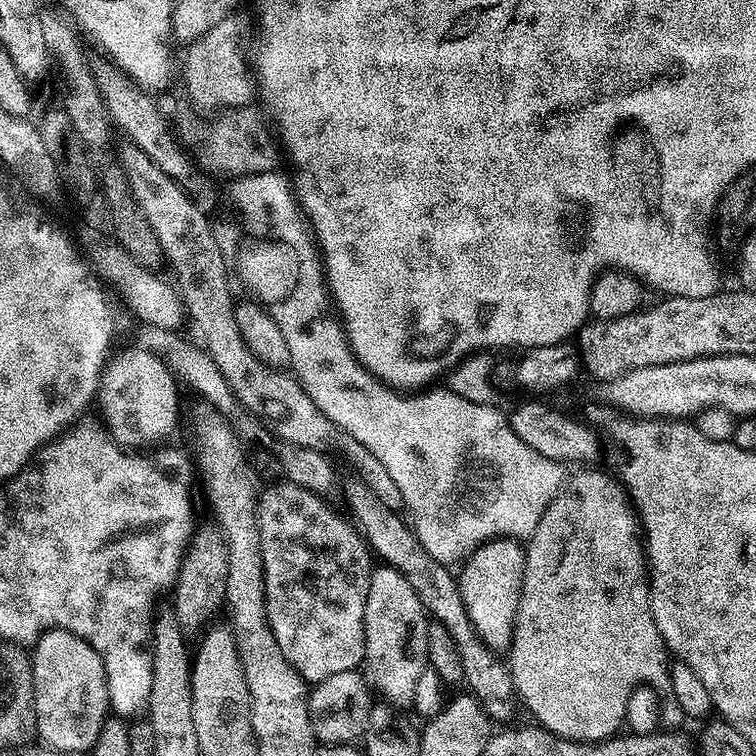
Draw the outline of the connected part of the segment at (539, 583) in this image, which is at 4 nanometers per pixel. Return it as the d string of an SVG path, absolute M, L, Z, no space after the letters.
M576 470L572 477L567 477L562 490L550 502L548 509L538 522L538 530L526 542L524 554L524 581L518 602L518 614L514 622L512 644L506 653L508 673L512 676L515 695L532 711L532 716L539 727L545 728L556 736L567 740L604 740L617 731L616 727L624 724L626 714L626 698L636 688L652 688L660 699L660 723L665 729L676 730L685 723L686 717L682 706L678 706L678 698L674 698L674 686L670 686L670 653L664 644L662 634L654 622L652 613L652 594L650 591L650 573L646 559L646 545L640 526L640 518L632 507L627 491L619 479L607 476L604 472L588 472L592 470Z

